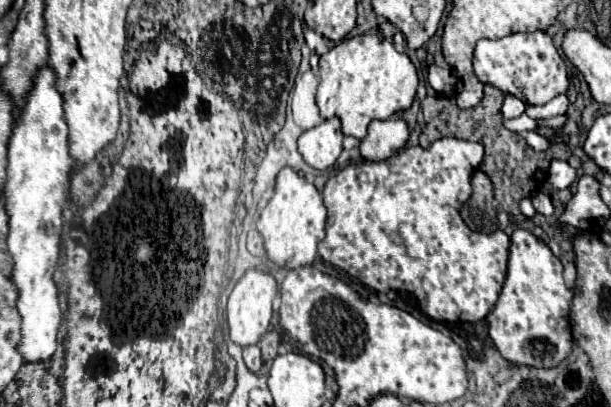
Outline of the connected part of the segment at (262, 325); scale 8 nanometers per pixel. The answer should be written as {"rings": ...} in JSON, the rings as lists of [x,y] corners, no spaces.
{"rings":[[[251,269],[241,277],[241,281],[231,291],[229,303],[227,303],[229,337],[235,345],[241,345],[241,347],[255,345],[267,333],[267,329],[271,325],[271,315],[273,315],[271,305],[273,305],[275,295],[277,295],[277,283],[271,275],[257,271],[257,269]]]}

